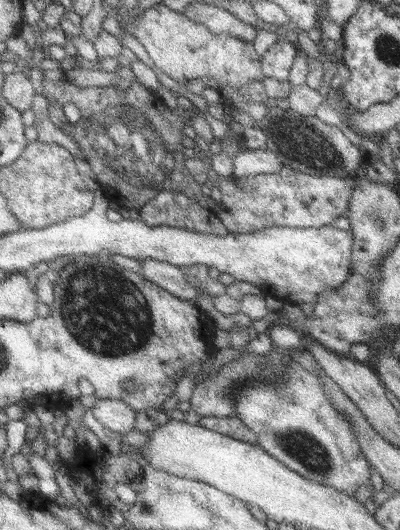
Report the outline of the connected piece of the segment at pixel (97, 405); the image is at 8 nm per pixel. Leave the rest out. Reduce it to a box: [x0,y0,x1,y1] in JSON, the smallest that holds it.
[90,399,137,437]

